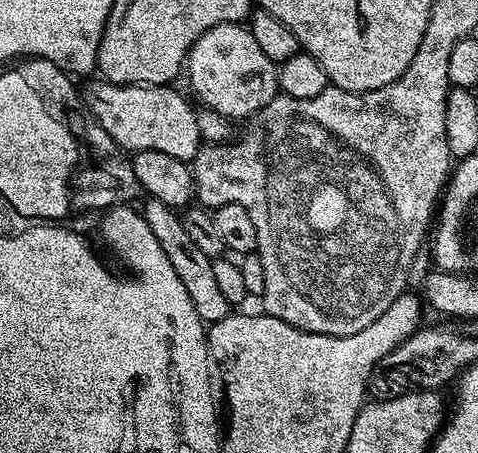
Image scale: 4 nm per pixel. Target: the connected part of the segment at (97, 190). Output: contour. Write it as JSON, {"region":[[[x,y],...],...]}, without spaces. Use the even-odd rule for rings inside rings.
{"region":[[[31,56],[17,65],[17,72],[36,90],[37,94],[48,101],[51,109],[59,108],[62,112],[74,112],[68,119],[69,127],[74,136],[84,145],[84,163],[76,176],[76,191],[72,200],[75,205],[82,208],[99,208],[105,210],[111,206],[122,206],[127,202],[134,202],[137,196],[143,195],[140,182],[130,165],[131,157],[118,145],[102,126],[98,124],[96,117],[84,108],[83,93],[70,82],[71,73],[65,72],[56,62],[48,62],[48,58]],[[87,148],[87,152],[86,152]],[[86,160],[86,165],[85,164]],[[78,186],[78,190],[77,190]]]}

